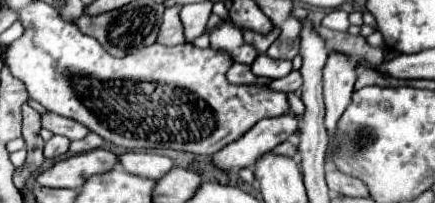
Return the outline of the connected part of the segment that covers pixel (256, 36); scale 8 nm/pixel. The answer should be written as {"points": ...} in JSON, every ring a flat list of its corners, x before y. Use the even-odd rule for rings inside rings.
{"points":[[238,27,240,31,242,31,242,35,244,35,244,39,248,41,248,43,252,43,255,49,260,53,266,53,268,47,276,41,276,37,278,37,278,33,280,33,280,29,272,29,272,31,268,31,268,33,256,33,256,31,250,31,250,29,242,29,242,27]]}

